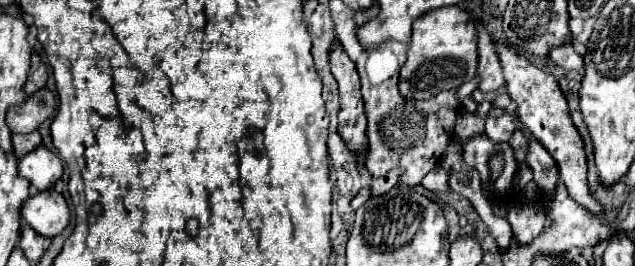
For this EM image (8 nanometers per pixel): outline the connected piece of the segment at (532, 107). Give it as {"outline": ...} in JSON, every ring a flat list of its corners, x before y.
{"outline":[[498,45,498,57,500,57,502,69,504,69,506,91,512,97,512,101,518,105,516,107,516,113,520,117,520,123,554,157,554,161,558,163,558,169,560,169,560,177,564,179,570,197,576,203,580,203,582,207,586,207,588,211,592,211,594,215,604,215,606,213,606,207,602,203,598,203,590,195,590,187,588,187,588,163,586,163,584,143,582,143,582,137,580,137,578,129,574,127,574,123,570,119,568,101,562,95,556,77,550,75,550,73,544,73,538,67,534,67,526,57,518,55,514,49,508,49,506,45]]}

